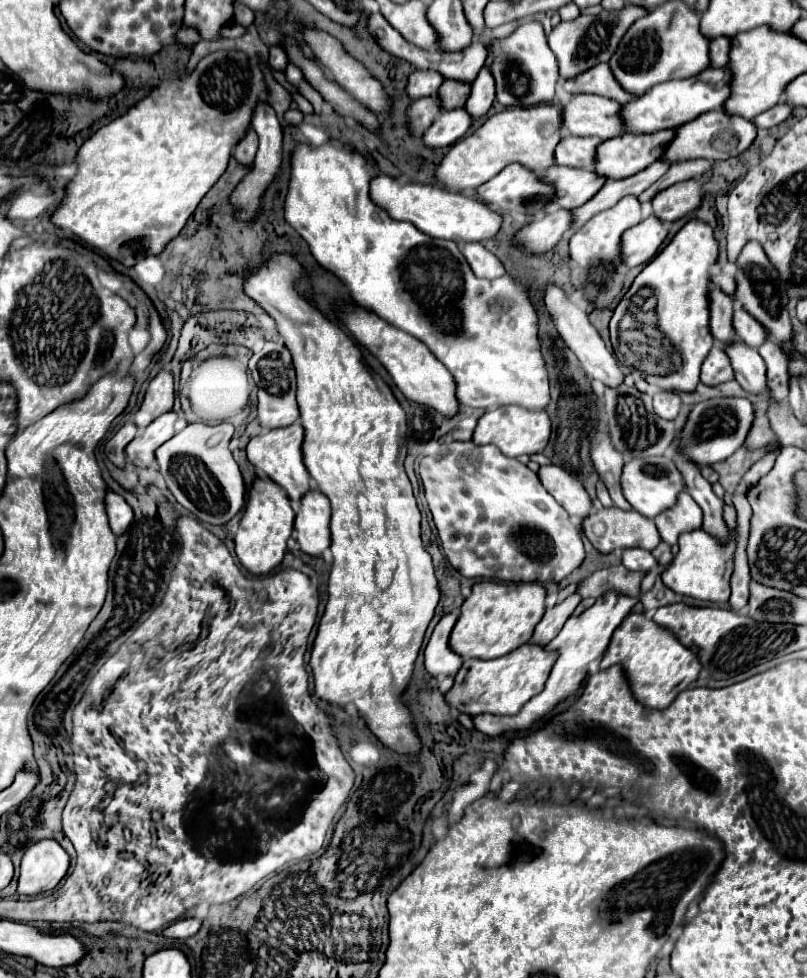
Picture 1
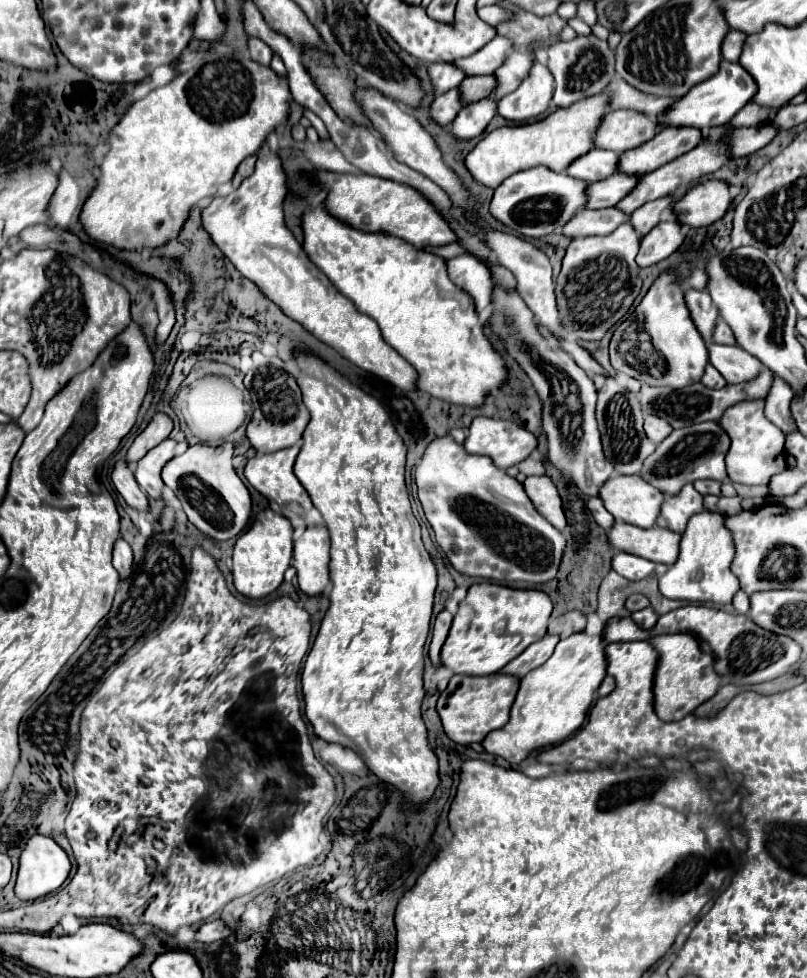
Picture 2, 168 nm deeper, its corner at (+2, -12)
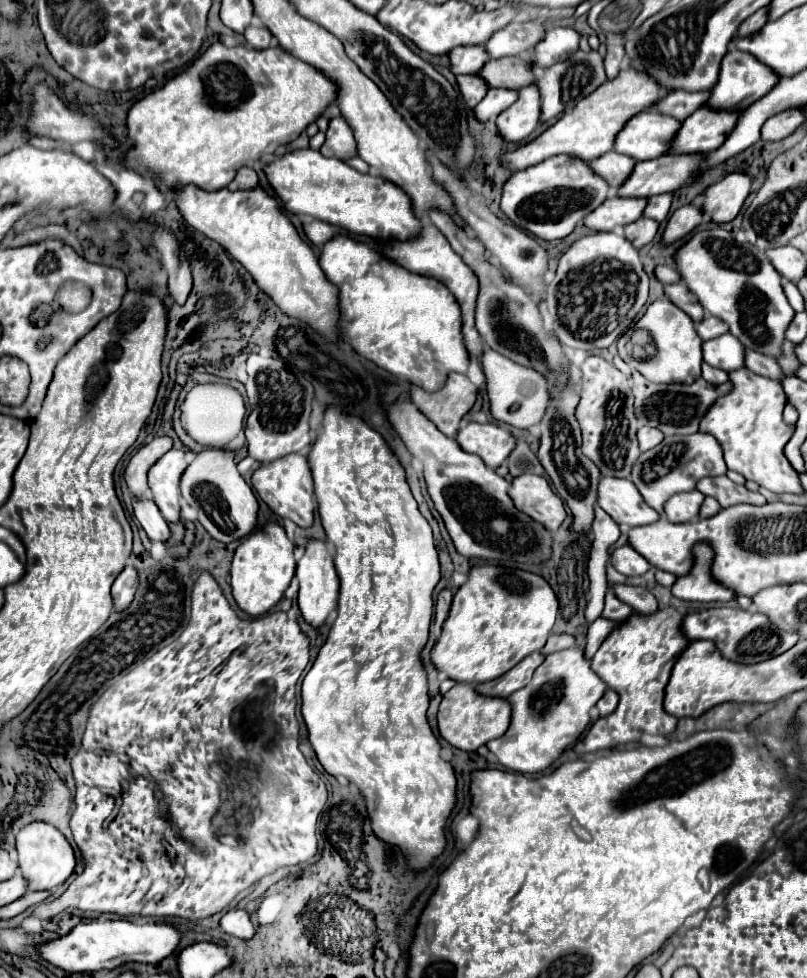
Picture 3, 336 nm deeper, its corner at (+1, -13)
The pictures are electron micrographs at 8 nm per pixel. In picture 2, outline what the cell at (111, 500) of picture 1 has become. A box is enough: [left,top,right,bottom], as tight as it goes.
[113,539,133,579]

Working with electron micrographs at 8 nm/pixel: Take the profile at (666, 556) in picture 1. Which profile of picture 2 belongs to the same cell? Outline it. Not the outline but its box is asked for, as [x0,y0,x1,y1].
[625,595,649,613]

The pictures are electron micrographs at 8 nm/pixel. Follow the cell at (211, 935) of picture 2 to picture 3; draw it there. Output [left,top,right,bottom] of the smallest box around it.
[220,910,254,938]

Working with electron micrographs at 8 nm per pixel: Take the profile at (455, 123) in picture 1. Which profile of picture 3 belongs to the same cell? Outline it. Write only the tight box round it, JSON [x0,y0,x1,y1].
[474,90,518,122]

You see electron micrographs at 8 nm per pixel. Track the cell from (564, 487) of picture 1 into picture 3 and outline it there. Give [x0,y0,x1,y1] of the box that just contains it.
[510,474,566,532]

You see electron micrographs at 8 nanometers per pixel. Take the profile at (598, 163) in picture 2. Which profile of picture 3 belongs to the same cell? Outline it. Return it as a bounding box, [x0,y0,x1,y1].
[588,150,636,188]

